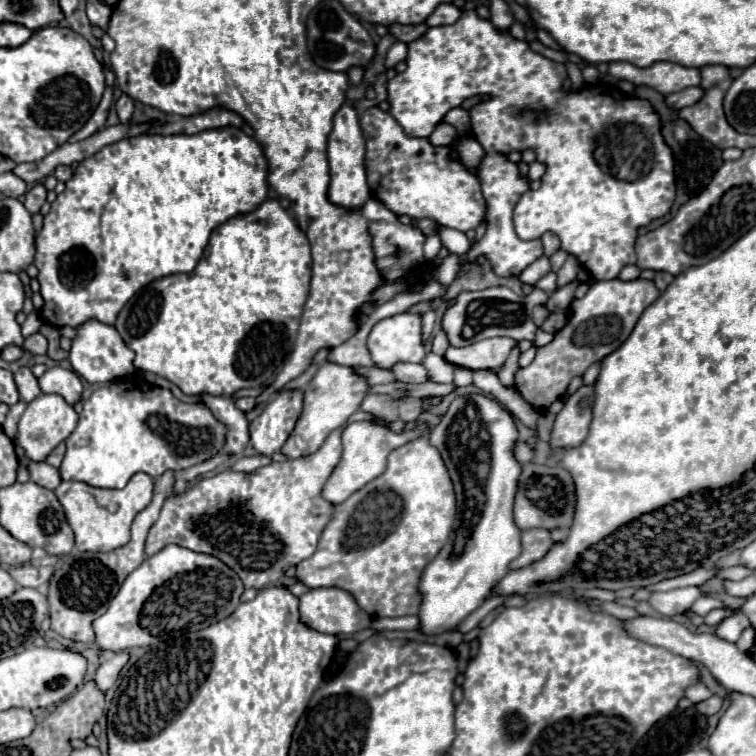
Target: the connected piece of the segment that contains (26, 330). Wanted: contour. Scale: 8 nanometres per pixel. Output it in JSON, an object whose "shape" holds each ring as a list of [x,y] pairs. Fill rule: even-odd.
{"shape":[[[32,312],[32,314],[26,318],[26,322],[22,324],[22,336],[26,338],[26,336],[38,332],[40,326],[42,326],[42,322],[40,322],[40,318],[38,318],[38,312]]]}

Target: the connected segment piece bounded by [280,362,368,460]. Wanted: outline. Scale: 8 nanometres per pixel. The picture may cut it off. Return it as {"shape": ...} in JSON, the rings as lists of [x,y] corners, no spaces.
{"shape":[[[324,362],[316,376],[310,380],[308,384],[310,388],[304,392],[304,410],[290,434],[290,438],[286,440],[286,444],[280,448],[280,452],[288,458],[302,458],[302,456],[310,456],[314,454],[326,440],[326,436],[344,426],[346,420],[358,410],[364,394],[368,392],[368,384],[364,382],[364,378],[356,376],[352,372],[352,368],[346,366],[338,366],[338,364],[330,364]]]}

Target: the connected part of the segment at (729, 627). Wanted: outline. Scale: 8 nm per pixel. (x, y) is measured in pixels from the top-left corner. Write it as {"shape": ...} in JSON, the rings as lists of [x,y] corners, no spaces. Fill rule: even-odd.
{"shape":[[[734,612],[732,616],[728,616],[726,620],[722,620],[718,626],[716,626],[716,636],[728,640],[728,642],[736,642],[740,638],[740,634],[750,626],[748,618],[742,614],[742,612]]]}

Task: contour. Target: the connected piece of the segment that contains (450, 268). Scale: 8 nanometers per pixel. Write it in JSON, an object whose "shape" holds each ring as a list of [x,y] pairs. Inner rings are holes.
{"shape":[[[452,254],[448,256],[446,260],[442,260],[440,268],[438,268],[438,280],[444,284],[444,286],[450,286],[454,282],[454,278],[458,276],[460,272],[460,264],[458,264],[458,256]]]}

